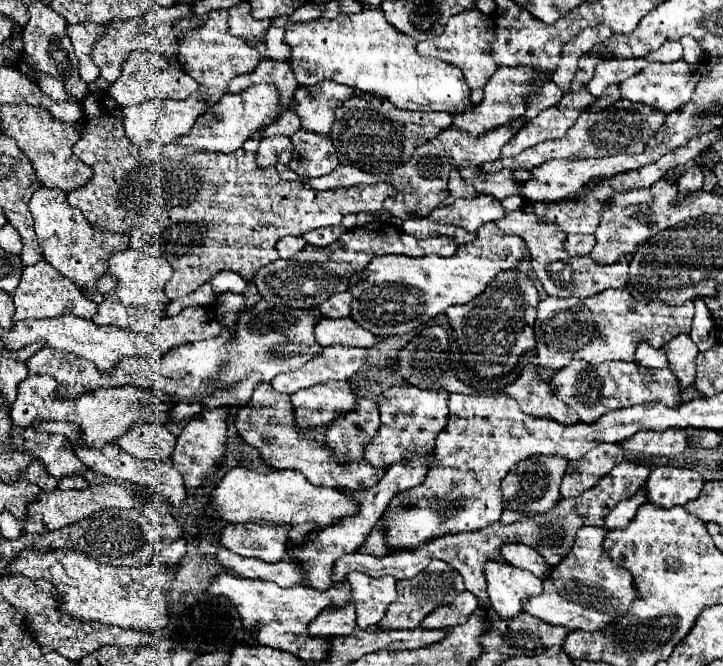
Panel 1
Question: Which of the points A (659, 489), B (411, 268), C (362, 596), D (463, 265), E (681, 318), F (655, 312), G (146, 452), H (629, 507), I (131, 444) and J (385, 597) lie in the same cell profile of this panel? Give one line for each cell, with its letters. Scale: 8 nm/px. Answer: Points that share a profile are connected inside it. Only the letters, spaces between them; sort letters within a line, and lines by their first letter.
A
B D
C J
E F
G I
H

